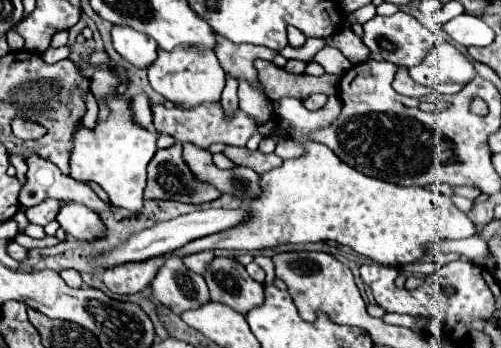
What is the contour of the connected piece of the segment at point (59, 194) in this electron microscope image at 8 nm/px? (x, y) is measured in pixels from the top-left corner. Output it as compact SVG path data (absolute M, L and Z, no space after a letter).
M28 157L26 159L28 173L26 173L26 185L20 191L20 207L38 205L40 201L54 197L60 201L72 201L82 203L88 209L102 213L102 211L120 211L120 207L114 207L112 203L104 203L86 183L80 183L68 175L62 175L56 165L42 157Z

